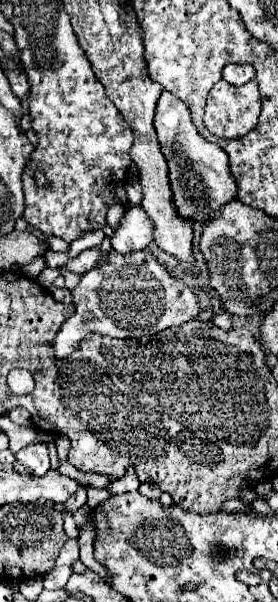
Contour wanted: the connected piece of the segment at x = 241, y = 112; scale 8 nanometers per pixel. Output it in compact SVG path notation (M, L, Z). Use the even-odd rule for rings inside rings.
M220 79L210 89L208 103L206 103L206 113L204 113L204 125L216 137L236 139L236 137L242 137L244 133L248 133L250 129L256 127L258 115L260 115L260 93L258 93L258 81L256 79L250 79L248 83L244 83L240 87L230 85L228 81Z

